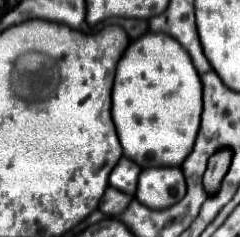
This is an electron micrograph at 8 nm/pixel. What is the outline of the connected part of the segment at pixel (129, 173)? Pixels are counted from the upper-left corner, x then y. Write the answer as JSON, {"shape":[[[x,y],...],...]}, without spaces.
{"shape":[[[121,158],[117,162],[117,166],[113,168],[111,176],[109,176],[109,184],[129,196],[135,196],[135,190],[137,190],[137,178],[141,174],[141,166],[131,162],[129,158]]]}

